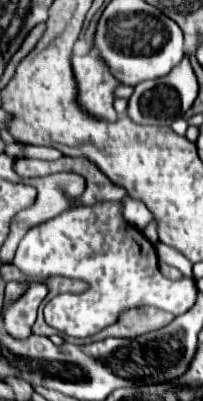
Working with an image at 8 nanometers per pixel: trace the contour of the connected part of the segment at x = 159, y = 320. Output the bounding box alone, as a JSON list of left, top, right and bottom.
[64,307,174,343]

